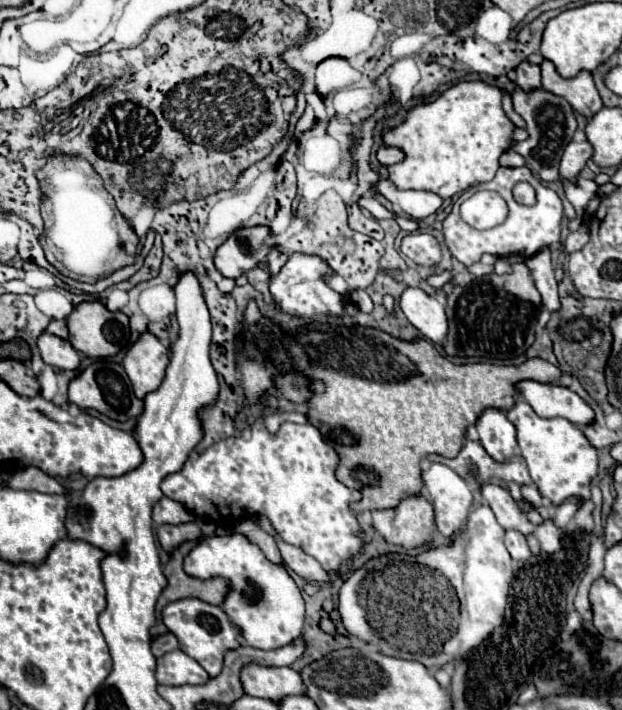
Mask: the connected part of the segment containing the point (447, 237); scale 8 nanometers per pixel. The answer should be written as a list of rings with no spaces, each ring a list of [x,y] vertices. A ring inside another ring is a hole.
[[[501,166],[497,170],[497,174],[495,174],[493,180],[483,182],[483,184],[475,184],[467,192],[463,192],[463,194],[459,194],[455,198],[451,214],[447,214],[447,218],[443,220],[443,242],[449,248],[451,256],[455,260],[459,260],[461,264],[465,264],[465,266],[475,264],[483,254],[493,254],[493,256],[499,256],[499,258],[505,258],[509,254],[519,254],[519,256],[529,258],[529,256],[541,252],[543,248],[547,248],[549,244],[559,242],[563,220],[565,220],[563,202],[559,200],[559,196],[549,186],[543,186],[531,174],[531,170],[527,166],[521,166],[521,168],[505,168],[505,166]],[[517,182],[529,182],[535,188],[535,194],[537,194],[535,206],[523,206],[523,204],[515,202],[511,190],[513,190],[513,186]],[[475,190],[495,190],[495,192],[499,192],[503,196],[503,200],[509,206],[509,214],[507,214],[507,220],[503,224],[499,224],[495,228],[489,228],[489,230],[475,230],[475,228],[471,228],[469,224],[465,224],[461,220],[461,216],[459,216],[459,204],[465,198],[469,198]],[[557,226],[559,226],[559,232],[553,232],[553,230],[557,230]]]

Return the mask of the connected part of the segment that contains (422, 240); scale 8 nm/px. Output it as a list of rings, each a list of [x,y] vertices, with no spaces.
[[[415,232],[407,234],[399,246],[401,254],[413,260],[417,266],[437,266],[441,262],[441,246],[435,236]]]

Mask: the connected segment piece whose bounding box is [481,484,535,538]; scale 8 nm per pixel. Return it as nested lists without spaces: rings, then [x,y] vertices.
[[[481,484],[481,490],[483,490],[483,498],[489,502],[491,510],[495,512],[499,524],[505,530],[519,532],[525,538],[535,534],[535,526],[527,520],[525,512],[519,508],[519,504],[511,498],[507,490],[503,490],[497,484]]]

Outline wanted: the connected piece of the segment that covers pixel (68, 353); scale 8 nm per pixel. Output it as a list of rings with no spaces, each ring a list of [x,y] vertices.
[[[41,334],[41,338],[37,340],[37,346],[39,346],[39,352],[41,352],[41,358],[47,366],[53,366],[53,368],[59,368],[63,372],[67,370],[77,370],[79,368],[79,362],[81,362],[81,356],[79,352],[67,342],[67,340],[61,340],[53,334]]]

